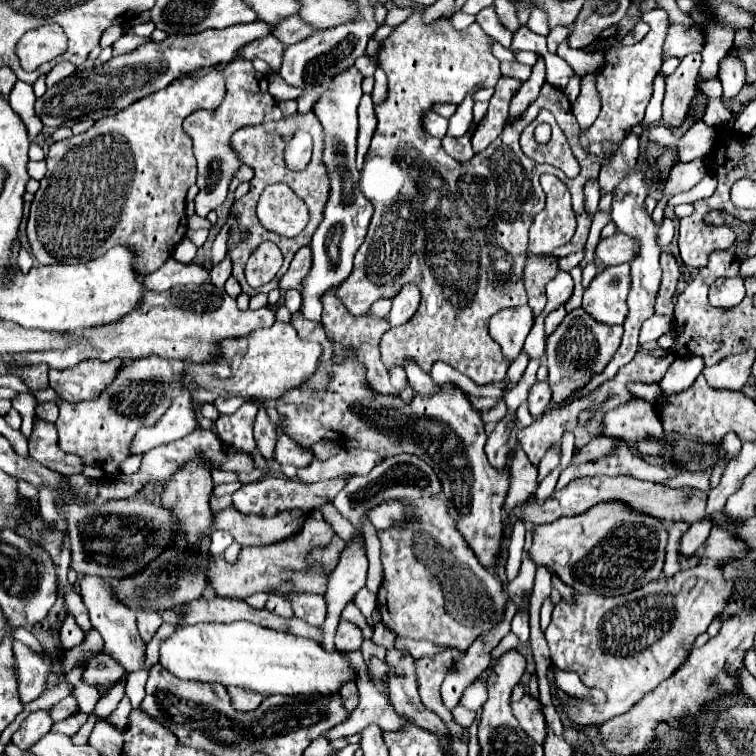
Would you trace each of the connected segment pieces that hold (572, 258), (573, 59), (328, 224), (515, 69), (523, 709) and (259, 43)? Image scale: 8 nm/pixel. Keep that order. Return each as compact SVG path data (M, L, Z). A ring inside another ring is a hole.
M584 252L573 253L566 257L559 258L559 269L569 272L572 268L578 266L583 258Z
M567 39L564 44L560 44L558 52L556 52L560 58L564 58L574 70L576 74L584 76L584 74L590 74L594 70L594 66L598 66L598 62L604 60L604 52L594 52L594 54L586 54L584 50L570 50L568 48Z
M354 66L348 68L348 72L342 72L340 76L336 76L332 90L324 92L314 106L314 112L326 130L324 162L328 164L328 172L332 172L332 196L328 198L328 204L324 208L324 220L320 228L316 230L316 234L312 236L312 242L310 242L312 268L300 286L300 294L302 294L300 314L308 320L320 320L322 296L334 286L342 284L350 276L354 254L364 242L368 224L374 214L372 202L364 198L364 194L360 192L360 182L358 182L360 172L354 168L356 134L358 134L356 108L362 96L360 82L362 82L362 74Z
M502 61L500 63L500 71L502 75L510 76L525 82L531 75L532 67L523 65L518 62Z
M526 694L520 702L512 704L512 712L520 722L522 730L538 744L544 742L546 736L546 718L544 718L544 704L538 698Z
M266 36L264 40L254 40L254 44L248 44L244 50L240 50L240 56L244 56L246 60L264 60L270 66L272 74L276 74L282 66L284 48L286 46L280 40L276 40L276 36Z

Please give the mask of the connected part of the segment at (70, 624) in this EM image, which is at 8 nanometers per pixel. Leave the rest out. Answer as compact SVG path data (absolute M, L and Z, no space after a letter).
M68 612L66 618L64 618L64 622L62 622L62 626L60 626L60 646L64 650L70 650L70 648L82 644L84 638L86 638L84 630L76 624L74 616Z

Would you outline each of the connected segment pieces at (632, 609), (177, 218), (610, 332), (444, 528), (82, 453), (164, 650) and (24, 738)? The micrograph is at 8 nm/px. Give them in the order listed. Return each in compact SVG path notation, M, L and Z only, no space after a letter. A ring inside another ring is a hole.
M712 528L706 544L708 556L704 556L706 562L700 568L656 580L628 596L604 598L596 594L576 594L574 604L562 600L554 606L552 622L544 632L554 666L576 672L586 686L598 688L608 696L608 702L598 706L558 692L560 710L566 712L574 724L602 724L612 716L628 712L684 664L694 638L706 632L710 622L720 616L732 596L732 584L724 584L718 572L720 568L716 568L712 560L740 556L748 546L720 528Z
M210 70L196 78L180 78L116 114L102 116L88 132L52 142L46 156L48 172L34 194L26 228L34 260L38 264L72 264L72 260L102 256L116 244L128 244L138 254L136 270L142 276L158 270L172 256L174 246L186 236L186 192L196 182L192 138L184 132L182 122L196 110L218 108L224 100L224 92L224 78L218 70Z
M576 308L566 314L566 318L558 324L558 328L546 338L546 364L548 364L548 382L552 388L552 400L556 404L564 402L574 388L582 388L594 374L602 372L614 352L620 346L622 326L610 326L594 320L584 312L584 308Z
M434 496L432 500L420 500L420 504L408 504L402 500L402 504L406 504L406 508L414 514L414 520L408 522L404 528L392 528L392 530L380 530L378 538L382 542L382 566L384 566L384 582L378 590L378 612L382 616L382 622L386 624L386 628L390 628L396 636L402 638L414 638L414 640L430 640L434 644L444 644L450 648L458 648L462 650L462 642L474 642L476 636L480 636L482 632L490 630L492 624L496 624L504 612L504 604L506 604L506 594L502 590L500 580L496 580L494 572L490 568L484 568L478 560L476 554L472 552L472 548L466 544L464 536L458 532L452 516L448 514L448 506L446 500L442 496Z
M146 356L132 362L124 362L118 368L116 378L100 392L96 400L66 402L62 400L56 428L60 434L60 450L76 454L84 460L82 474L92 478L92 466L104 472L116 472L120 464L130 456L130 444L136 432L144 426L154 426L170 408L174 396L184 388L182 372L176 372L172 364L160 356ZM138 370L150 370L150 380L142 380Z
M252 622L182 626L162 642L160 664L184 680L242 686L262 696L332 696L346 682L356 682L348 652L326 652L322 644L310 638L276 632Z
M48 710L32 712L32 714L20 724L20 728L14 732L12 744L18 746L20 750L28 752L44 734L50 732L50 726L52 726L52 720L50 720Z

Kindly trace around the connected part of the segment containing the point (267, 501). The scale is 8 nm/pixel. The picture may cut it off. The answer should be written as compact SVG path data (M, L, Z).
M264 476L264 480L244 484L240 490L236 490L232 494L232 502L234 502L234 508L238 512L244 512L244 516L250 516L250 514L276 516L278 512L286 510L284 504L290 504L292 510L298 508L298 510L304 510L304 512L312 512L314 508L332 502L332 498L342 490L342 486L344 486L344 476L324 480L324 482L314 482L314 484L294 482L294 480L288 480L288 478L276 478L276 476Z

